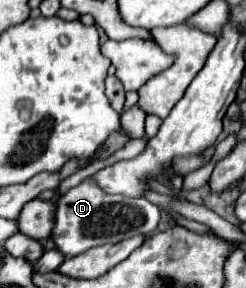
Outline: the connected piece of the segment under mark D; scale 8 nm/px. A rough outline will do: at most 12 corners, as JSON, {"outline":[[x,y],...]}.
{"outline":[[93,178],[59,194],[51,240],[65,258],[157,228],[149,200]]}

